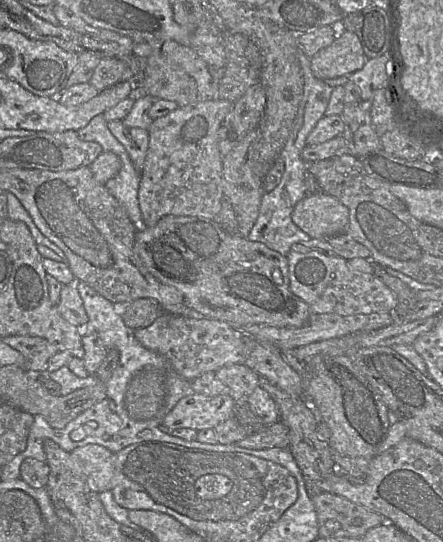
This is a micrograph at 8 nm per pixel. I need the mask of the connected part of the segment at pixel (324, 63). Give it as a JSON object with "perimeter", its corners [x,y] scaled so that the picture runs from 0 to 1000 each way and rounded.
{"perimeter":[[[765,57],[763,68],[743,85],[722,90],[700,107],[702,129],[722,148],[749,146],[813,129],[831,111],[808,66],[790,57]]]}

